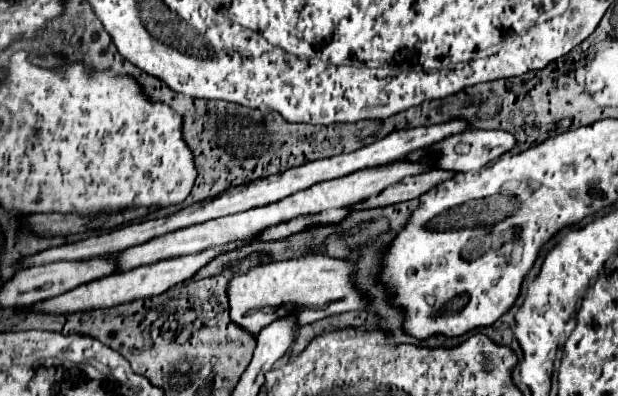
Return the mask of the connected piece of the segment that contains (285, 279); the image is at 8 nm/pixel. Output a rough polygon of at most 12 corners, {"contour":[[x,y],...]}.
{"contour":[[328,255],[234,273],[230,319],[252,337],[366,309],[352,261]]}

